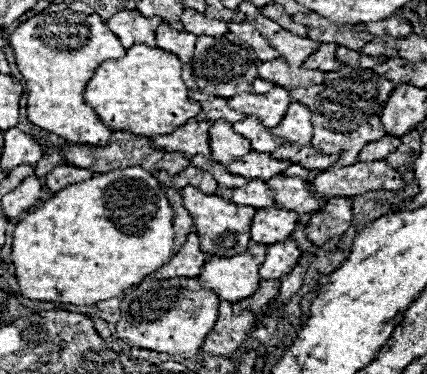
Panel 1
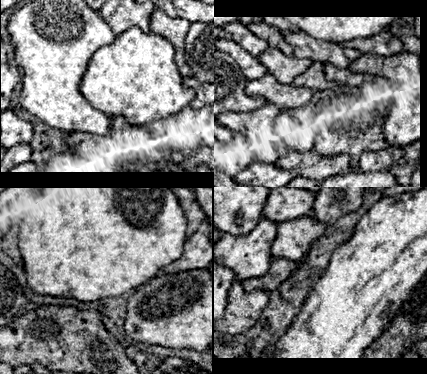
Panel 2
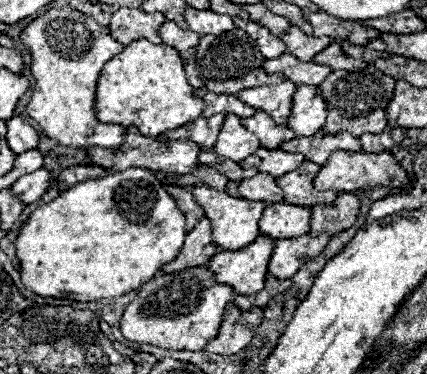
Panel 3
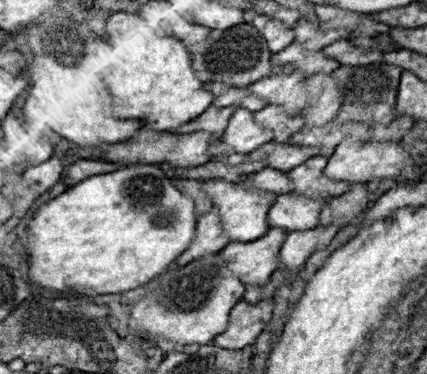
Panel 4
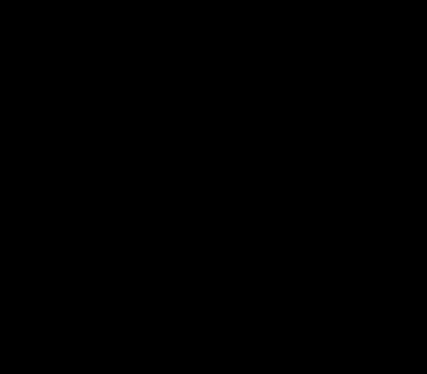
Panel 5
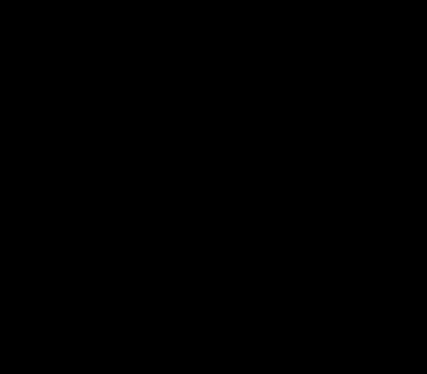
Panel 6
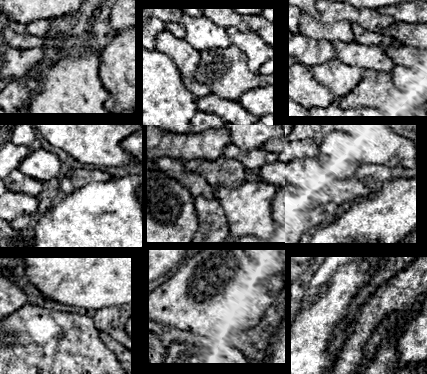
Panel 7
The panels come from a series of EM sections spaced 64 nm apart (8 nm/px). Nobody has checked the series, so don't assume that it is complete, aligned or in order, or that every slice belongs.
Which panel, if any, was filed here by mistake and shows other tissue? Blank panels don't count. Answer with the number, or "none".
none

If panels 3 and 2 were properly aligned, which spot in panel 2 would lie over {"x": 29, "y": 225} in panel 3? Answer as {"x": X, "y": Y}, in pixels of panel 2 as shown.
{"x": 34, "y": 220}

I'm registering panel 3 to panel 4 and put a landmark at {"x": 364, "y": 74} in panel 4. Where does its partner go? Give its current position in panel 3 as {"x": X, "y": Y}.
{"x": 358, "y": 79}

